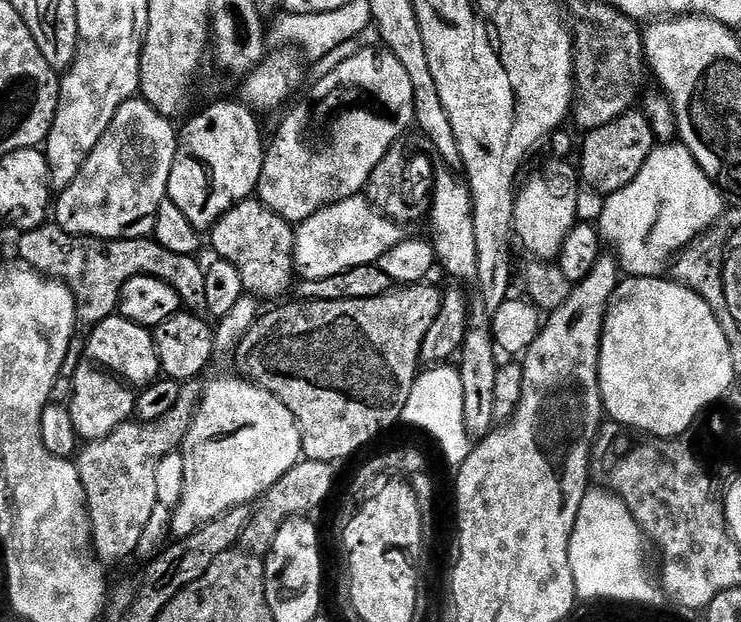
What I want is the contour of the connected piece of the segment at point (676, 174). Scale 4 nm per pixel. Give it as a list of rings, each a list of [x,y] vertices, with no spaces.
[[[679,142],[663,144],[652,149],[650,158],[646,158],[642,170],[638,170],[638,178],[634,178],[634,182],[604,197],[604,209],[598,221],[600,238],[607,247],[608,244],[612,247],[609,248],[611,255],[615,256],[621,273],[628,278],[660,276],[663,268],[665,271],[669,267],[673,257],[704,235],[724,212],[725,193],[704,173],[702,166],[698,166],[687,146]]]

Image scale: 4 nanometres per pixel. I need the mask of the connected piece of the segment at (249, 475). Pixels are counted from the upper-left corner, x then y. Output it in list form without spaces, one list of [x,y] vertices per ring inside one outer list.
[[[236,374],[210,381],[182,445],[186,478],[182,498],[170,512],[174,537],[194,534],[230,510],[259,501],[278,478],[300,463],[303,450],[294,414],[274,394]]]

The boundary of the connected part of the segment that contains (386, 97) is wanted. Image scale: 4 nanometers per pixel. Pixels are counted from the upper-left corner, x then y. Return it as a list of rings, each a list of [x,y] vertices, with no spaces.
[[[383,46],[376,48],[364,48],[361,52],[356,52],[353,56],[348,56],[341,62],[337,68],[332,68],[312,89],[308,92],[308,97],[285,118],[280,124],[280,129],[276,132],[272,144],[267,145],[264,154],[264,169],[262,170],[259,185],[258,199],[260,203],[265,204],[274,214],[281,216],[283,220],[289,222],[299,222],[310,218],[318,210],[322,210],[327,204],[336,204],[339,200],[345,200],[351,196],[359,196],[365,191],[368,179],[372,175],[378,162],[382,161],[383,156],[394,145],[396,140],[401,139],[405,134],[404,131],[413,127],[416,115],[414,114],[414,86],[410,82],[410,74],[406,74],[402,62],[394,58],[394,54]]]

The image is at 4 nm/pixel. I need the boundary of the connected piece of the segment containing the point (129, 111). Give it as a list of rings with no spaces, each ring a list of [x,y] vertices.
[[[133,98],[125,102],[118,110],[118,114],[114,114],[114,118],[110,122],[106,134],[102,134],[98,146],[94,146],[94,150],[86,158],[78,178],[74,178],[74,182],[70,182],[70,186],[63,189],[55,197],[54,223],[62,230],[66,230],[75,236],[96,236],[100,240],[142,240],[151,237],[156,230],[156,211],[168,194],[167,183],[170,182],[171,166],[174,164],[178,132],[176,128],[172,129],[172,124],[173,121],[169,117],[164,116],[158,110],[154,110],[154,106],[150,106],[142,98]]]

